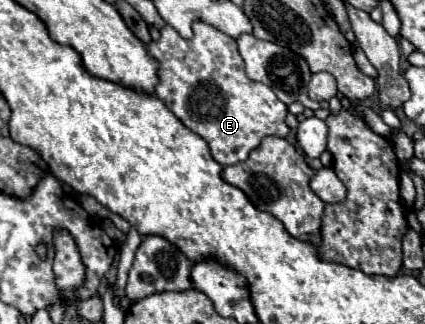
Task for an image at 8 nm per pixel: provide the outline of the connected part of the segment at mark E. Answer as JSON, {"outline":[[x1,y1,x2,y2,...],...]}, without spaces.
{"outline":[[200,20,192,24,192,32,194,36,186,40,172,26,164,26,160,38,148,44,150,54,160,62,156,96,166,108,208,142,212,158,222,166,246,160,266,136,286,138,290,132,284,122,288,106,268,86,248,80,236,40]]}

